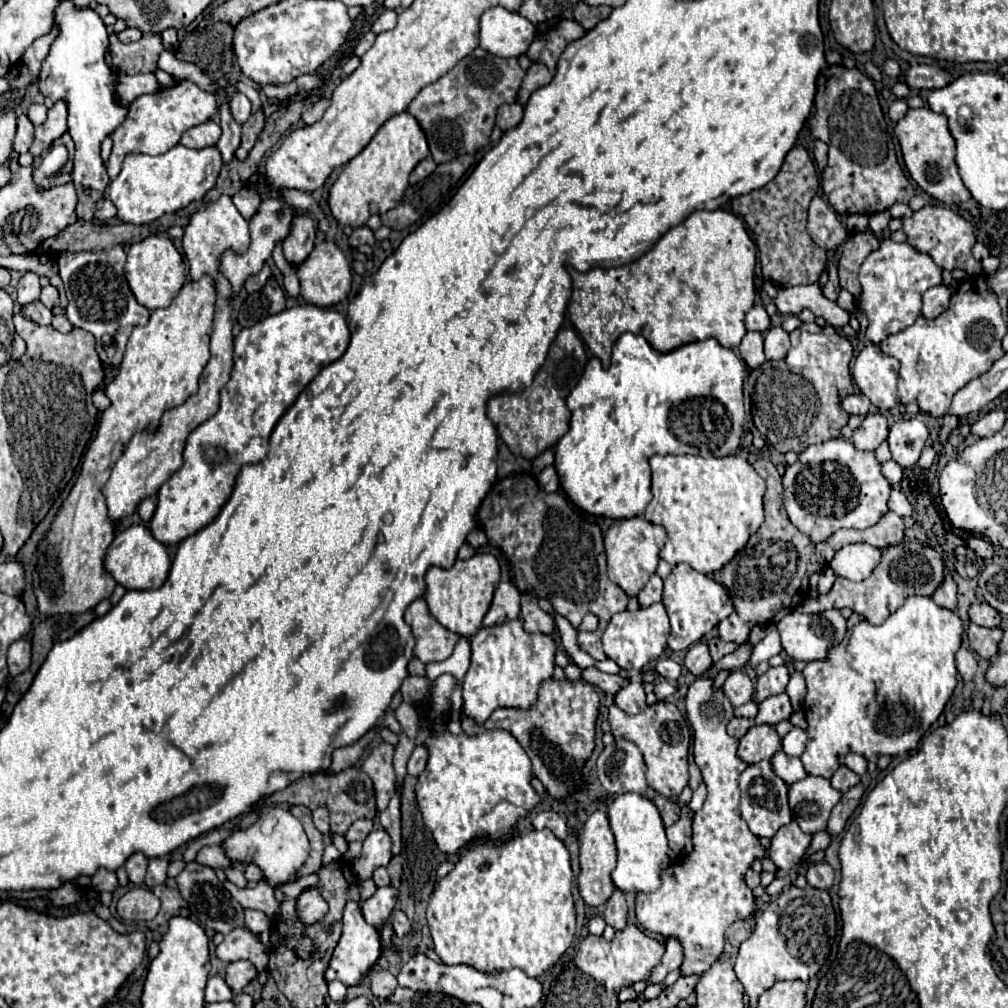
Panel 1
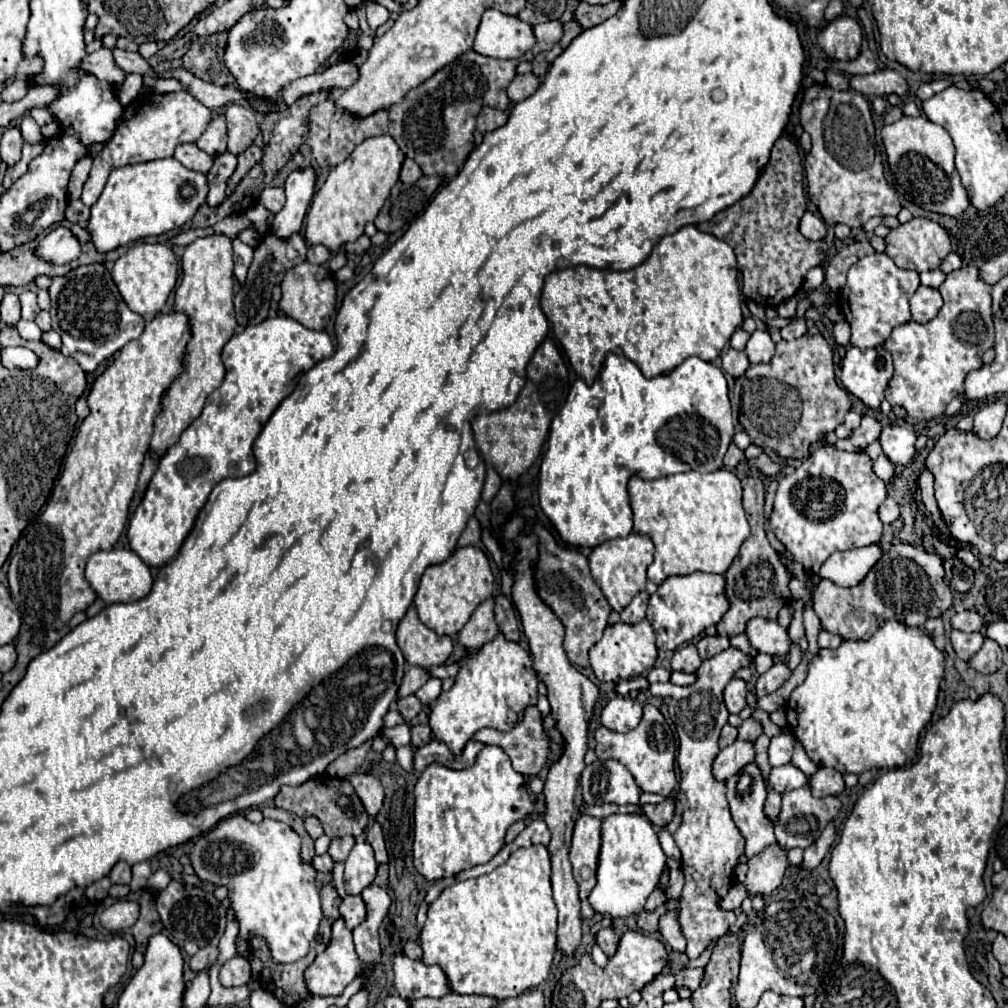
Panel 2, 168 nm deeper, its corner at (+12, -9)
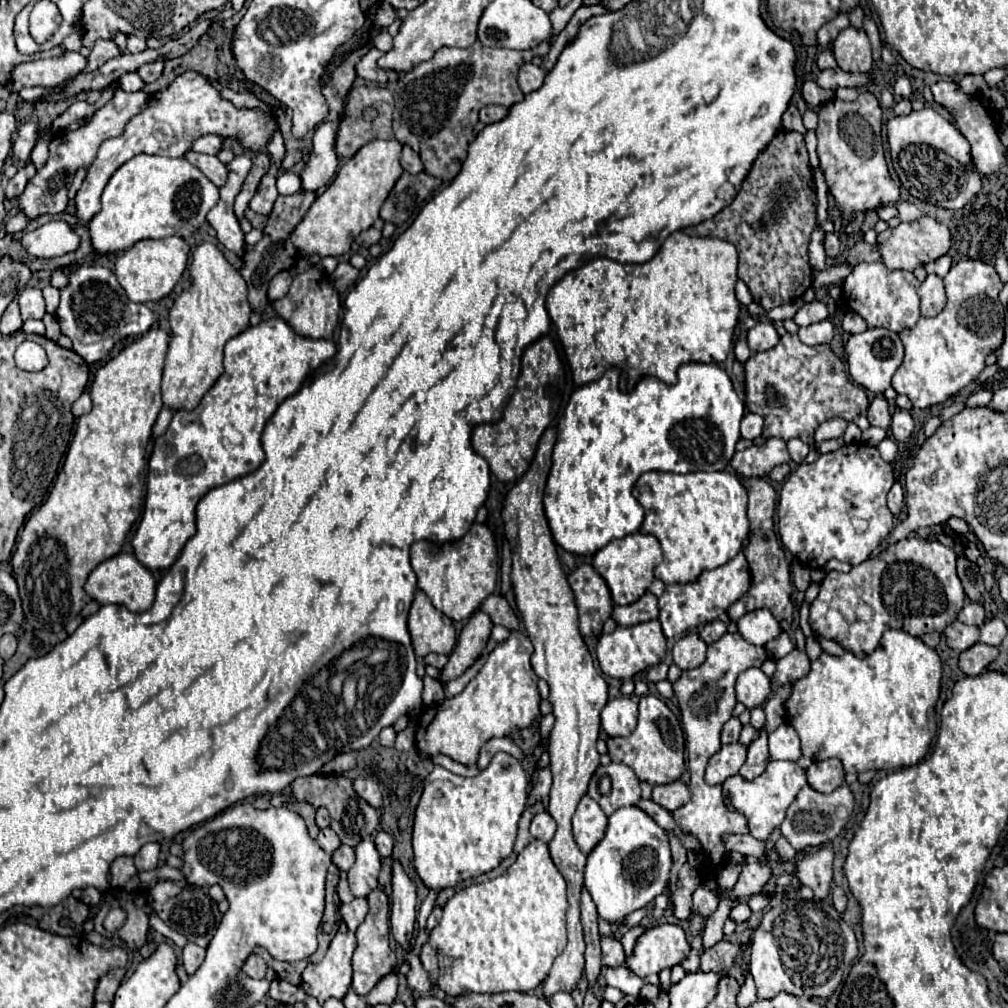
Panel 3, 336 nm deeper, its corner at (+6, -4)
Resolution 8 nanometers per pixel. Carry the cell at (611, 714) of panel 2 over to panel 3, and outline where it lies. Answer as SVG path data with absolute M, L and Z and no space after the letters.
M621 696L609 700L601 712L601 726L609 736L627 736L635 730L639 706L633 698Z

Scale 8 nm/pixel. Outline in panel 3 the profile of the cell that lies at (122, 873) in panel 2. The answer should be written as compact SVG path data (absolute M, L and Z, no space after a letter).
M119 856L111 864L111 886L113 888L121 888L135 874L137 874L137 870L135 870L133 858L131 856Z

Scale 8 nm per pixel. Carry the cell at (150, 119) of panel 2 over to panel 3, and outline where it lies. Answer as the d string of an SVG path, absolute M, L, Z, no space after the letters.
M185 72L185 74L177 76L177 80L169 88L153 94L149 98L145 110L141 114L137 114L125 126L121 136L117 136L115 140L109 138L107 142L101 144L99 154L97 154L95 162L89 166L87 178L83 180L83 186L75 196L77 216L83 224L87 224L99 212L99 198L103 194L103 186L107 184L107 178L111 178L111 174L121 164L125 164L139 152L179 158L193 146L193 142L199 136L209 134L209 132L223 134L223 138L235 136L243 142L245 148L259 152L269 142L273 128L275 128L275 124L269 122L263 114L259 114L255 110L247 110L247 108L235 108L231 102L223 100L219 96L219 92L209 84L207 78L203 78L195 72Z

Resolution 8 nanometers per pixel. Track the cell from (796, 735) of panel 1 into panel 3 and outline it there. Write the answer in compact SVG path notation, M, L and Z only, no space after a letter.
M781 724L769 734L769 752L773 760L797 760L801 756L799 736L791 724Z

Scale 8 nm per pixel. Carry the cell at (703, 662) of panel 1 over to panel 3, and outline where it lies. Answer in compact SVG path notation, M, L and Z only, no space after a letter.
M691 632L677 640L677 644L673 646L673 660L681 670L697 668L705 662L705 650L707 644L703 642L703 638L697 632Z

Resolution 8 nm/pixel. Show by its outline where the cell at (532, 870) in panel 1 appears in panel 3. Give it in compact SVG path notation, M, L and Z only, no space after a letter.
M533 840L519 852L517 860L501 876L481 884L471 884L455 892L455 896L449 898L443 906L443 918L429 936L429 944L435 948L439 958L437 986L449 996L465 992L535 990L547 978L553 960L563 952L567 944L565 910L565 880L549 856L547 844Z

